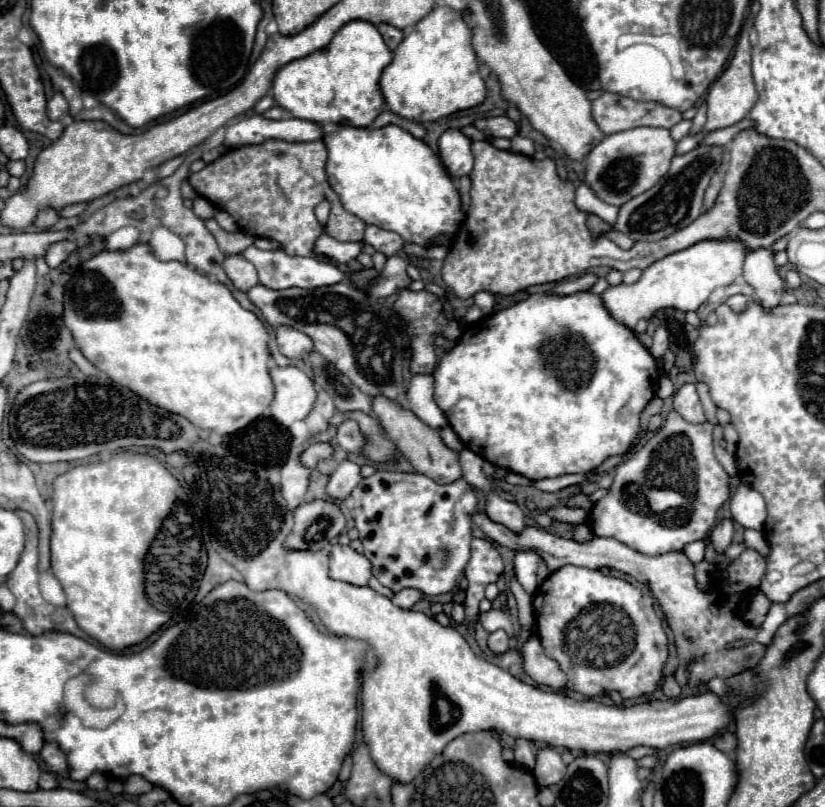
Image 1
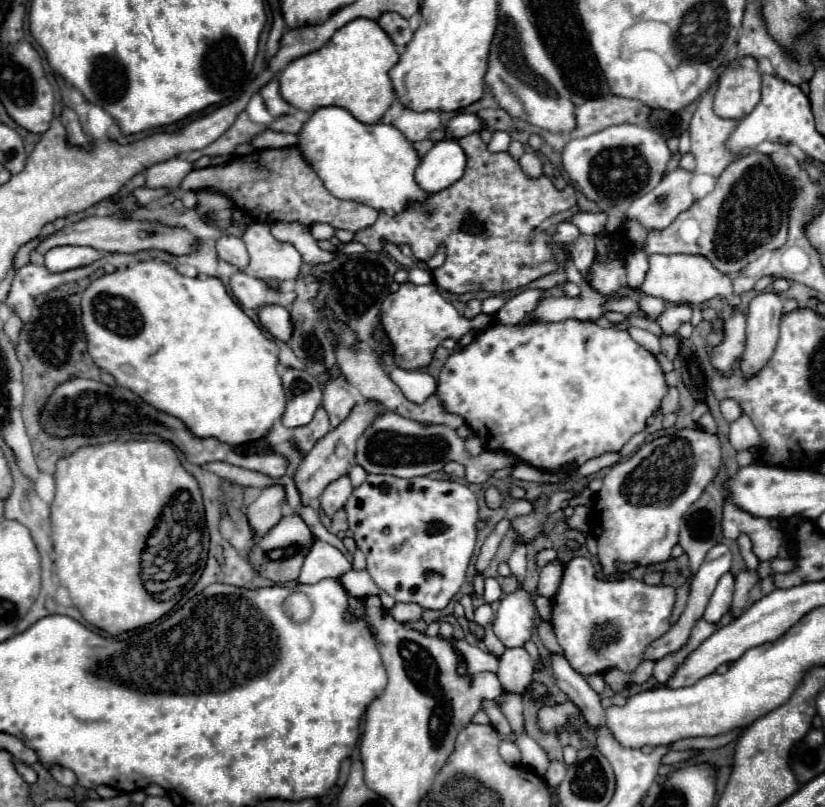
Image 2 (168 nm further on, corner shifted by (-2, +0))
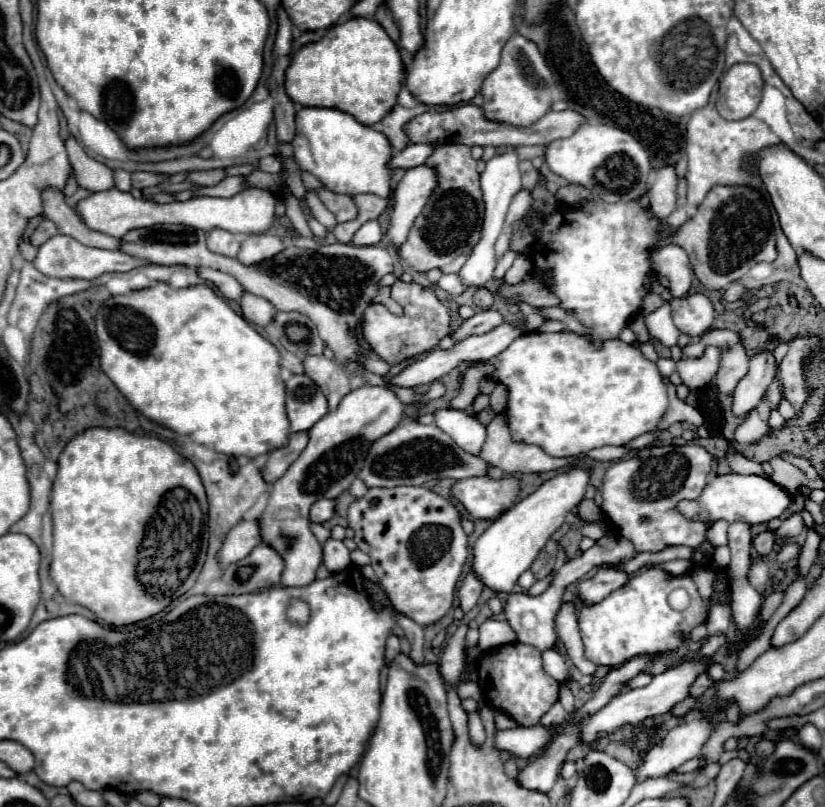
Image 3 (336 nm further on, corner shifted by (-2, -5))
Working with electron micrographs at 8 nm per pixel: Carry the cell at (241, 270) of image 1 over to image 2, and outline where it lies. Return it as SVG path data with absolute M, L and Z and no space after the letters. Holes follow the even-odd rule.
M223 234L219 240L217 240L217 254L219 254L219 260L223 262L229 262L231 266L235 266L239 272L243 272L247 268L247 250L245 250L245 244L241 238L237 236L231 236L231 234Z

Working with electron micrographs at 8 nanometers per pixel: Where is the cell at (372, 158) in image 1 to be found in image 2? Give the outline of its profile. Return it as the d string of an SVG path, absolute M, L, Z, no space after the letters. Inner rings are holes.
M327 106L311 114L299 132L297 148L319 174L327 190L349 202L371 206L387 216L401 214L411 202L427 202L431 194L415 182L419 154L391 124L363 124L345 108Z

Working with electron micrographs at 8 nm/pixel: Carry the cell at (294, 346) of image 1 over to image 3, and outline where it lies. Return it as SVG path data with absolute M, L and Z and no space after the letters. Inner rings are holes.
M243 293L243 299L239 299L239 305L241 305L243 317L253 325L265 327L273 319L273 305L263 297L257 297L257 295L251 295L251 293Z

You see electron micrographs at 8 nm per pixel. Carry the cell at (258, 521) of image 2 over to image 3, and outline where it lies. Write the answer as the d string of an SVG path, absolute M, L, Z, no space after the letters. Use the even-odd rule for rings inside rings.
M241 521L227 533L221 549L217 551L217 561L221 567L237 563L239 559L247 557L253 551L253 547L257 547L259 543L261 543L259 523L257 521Z

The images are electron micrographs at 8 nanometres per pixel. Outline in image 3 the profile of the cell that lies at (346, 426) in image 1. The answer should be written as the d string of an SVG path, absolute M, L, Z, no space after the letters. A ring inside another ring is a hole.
M303 355L303 365L305 375L321 387L329 401L329 409L333 411L339 405L339 401L351 391L349 373L341 367L341 363L323 355Z

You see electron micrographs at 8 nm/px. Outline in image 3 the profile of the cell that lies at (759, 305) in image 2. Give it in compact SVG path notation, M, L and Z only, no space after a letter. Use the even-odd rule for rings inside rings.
M761 351L755 357L751 357L749 373L739 381L739 385L733 391L733 407L731 407L733 415L743 417L751 409L755 409L759 405L763 393L771 385L773 377L775 377L773 353Z

